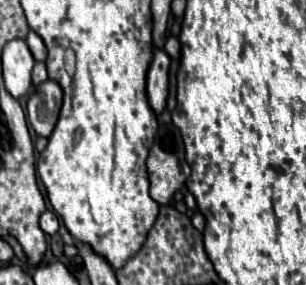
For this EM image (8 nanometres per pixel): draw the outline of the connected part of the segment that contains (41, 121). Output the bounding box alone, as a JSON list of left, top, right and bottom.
[29,80,63,136]

